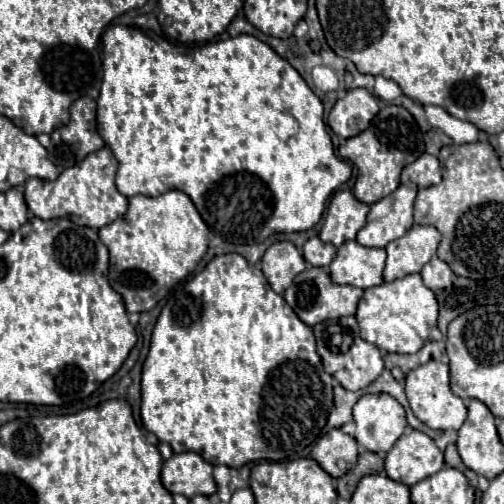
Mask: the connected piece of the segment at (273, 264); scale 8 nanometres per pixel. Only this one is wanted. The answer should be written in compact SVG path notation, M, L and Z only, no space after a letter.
M278 241L268 247L262 257L262 273L276 293L284 293L298 273L306 269L306 261L290 241Z

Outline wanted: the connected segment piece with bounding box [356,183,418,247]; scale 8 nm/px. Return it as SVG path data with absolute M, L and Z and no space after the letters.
M414 183L400 185L388 197L370 205L368 221L358 231L356 241L364 247L386 247L412 227L412 209L418 187Z

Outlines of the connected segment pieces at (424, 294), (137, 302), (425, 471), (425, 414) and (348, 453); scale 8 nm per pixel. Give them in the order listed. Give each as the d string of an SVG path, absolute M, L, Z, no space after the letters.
M418 273L406 275L402 279L368 287L358 303L356 319L360 325L360 335L368 343L388 353L416 353L426 341L430 327L438 319L438 303L434 293L422 283Z
M170 189L158 197L146 197L146 195L134 195L130 197L130 205L126 215L122 217L124 227L116 227L116 221L100 229L100 241L110 251L110 271L108 279L114 291L118 291L124 297L128 313L142 313L156 307L156 301L162 299L168 289L188 277L198 261L204 257L208 249L208 227L202 221L200 213L196 211L192 199L178 189Z
M412 431L394 443L384 459L384 465L390 479L410 487L438 473L444 465L444 453L426 433Z
M430 359L426 365L416 367L406 375L406 397L414 411L414 415L426 423L430 429L460 429L460 425L466 421L466 405L460 397L456 397L448 387L448 365Z
M330 429L320 437L312 451L312 459L332 477L342 477L358 461L358 443L342 429Z

